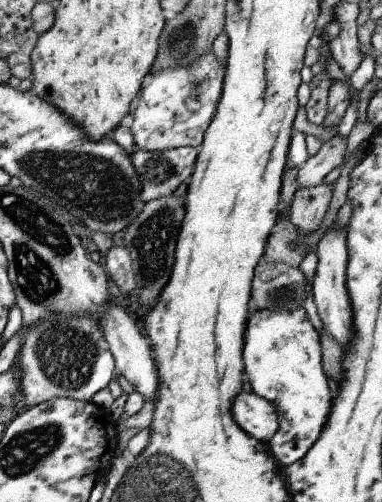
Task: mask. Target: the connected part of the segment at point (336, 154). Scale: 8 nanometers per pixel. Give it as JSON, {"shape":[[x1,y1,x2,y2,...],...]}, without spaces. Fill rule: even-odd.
{"shape":[[334,134,321,143,319,150,299,165,296,175,297,188,321,184,321,180,331,169,341,165,345,157,346,139]]}

